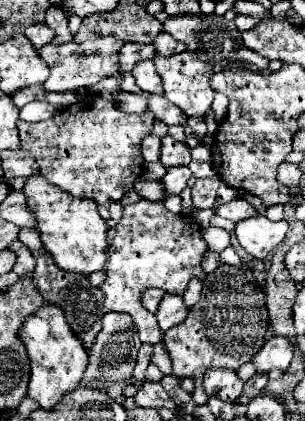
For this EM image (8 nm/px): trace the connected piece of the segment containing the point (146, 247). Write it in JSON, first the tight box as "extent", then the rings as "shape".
{"extent":[100,199,208,343],"shape":[[[140,199],[124,207],[124,217],[116,225],[116,237],[108,247],[106,281],[100,285],[106,311],[132,315],[136,333],[142,343],[160,343],[156,317],[142,307],[142,293],[150,287],[160,287],[166,293],[182,293],[190,279],[204,281],[208,275],[202,269],[206,243],[200,235],[200,225],[182,213],[170,213],[164,201]]]}

